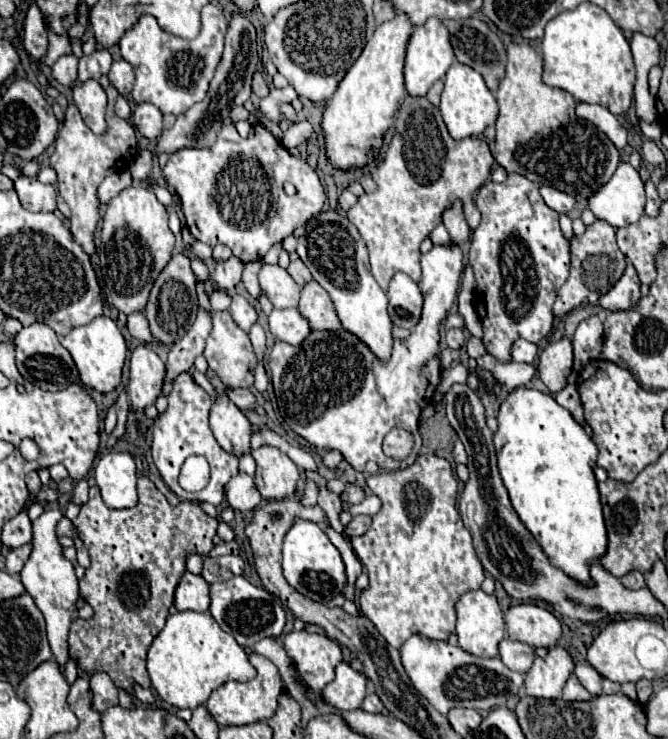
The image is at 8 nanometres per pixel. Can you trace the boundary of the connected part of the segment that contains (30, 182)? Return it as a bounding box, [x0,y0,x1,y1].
[14,176,56,212]

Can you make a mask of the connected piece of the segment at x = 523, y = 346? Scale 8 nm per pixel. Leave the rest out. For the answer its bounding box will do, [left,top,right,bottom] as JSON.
[512,338,538,364]

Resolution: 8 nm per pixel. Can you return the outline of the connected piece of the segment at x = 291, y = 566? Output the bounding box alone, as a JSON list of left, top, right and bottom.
[282,520,346,604]

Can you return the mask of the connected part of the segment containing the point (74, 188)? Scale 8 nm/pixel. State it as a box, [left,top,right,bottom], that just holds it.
[50,84,136,254]

